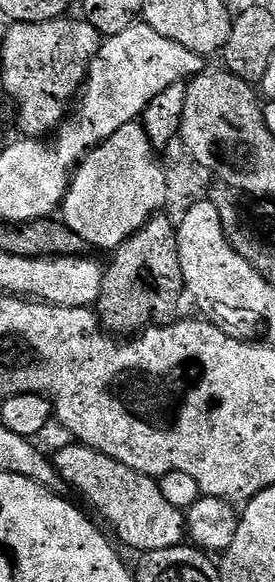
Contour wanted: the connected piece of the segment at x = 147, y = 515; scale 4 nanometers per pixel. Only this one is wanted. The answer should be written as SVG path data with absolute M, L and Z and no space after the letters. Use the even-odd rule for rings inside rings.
M70 444L53 453L55 469L63 482L70 488L72 485L111 524L110 532L116 538L119 536L139 555L184 544L187 537L184 510L165 500L156 478L133 471L133 467L125 467L125 463L117 463L117 459L90 449L88 445Z

